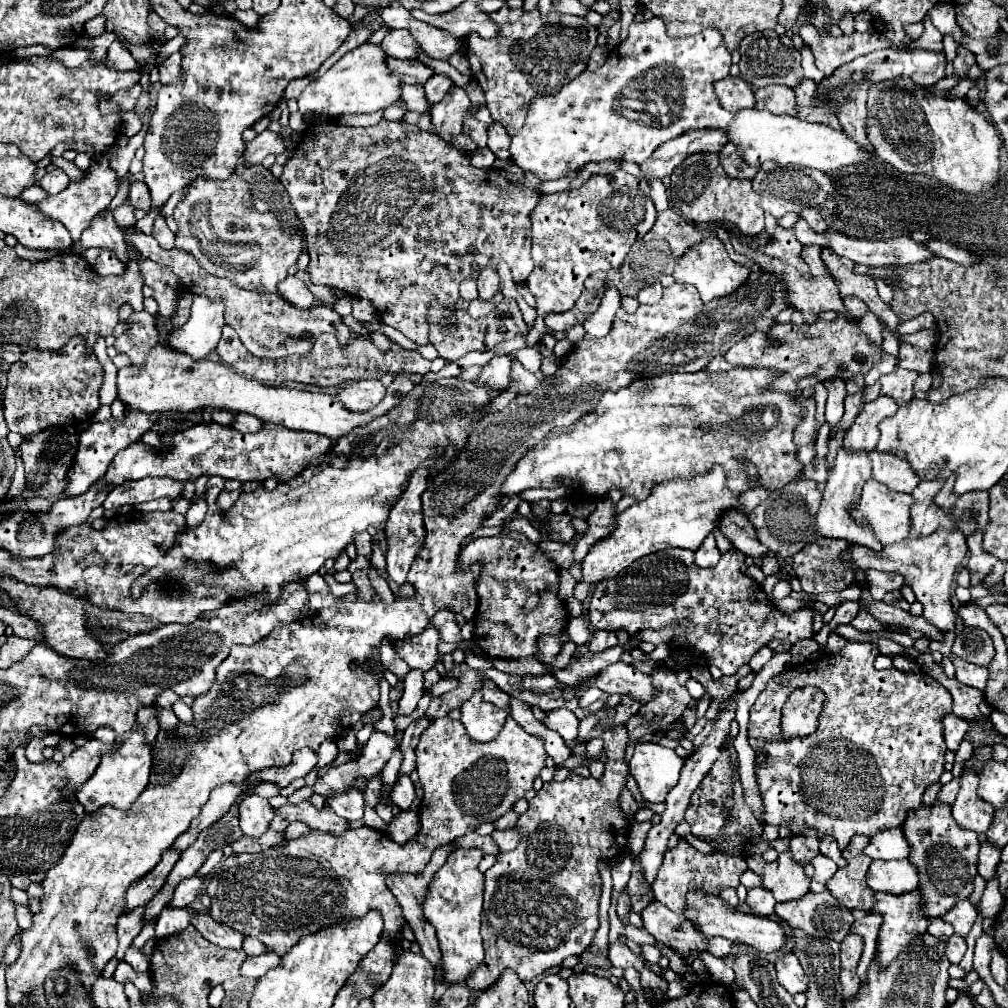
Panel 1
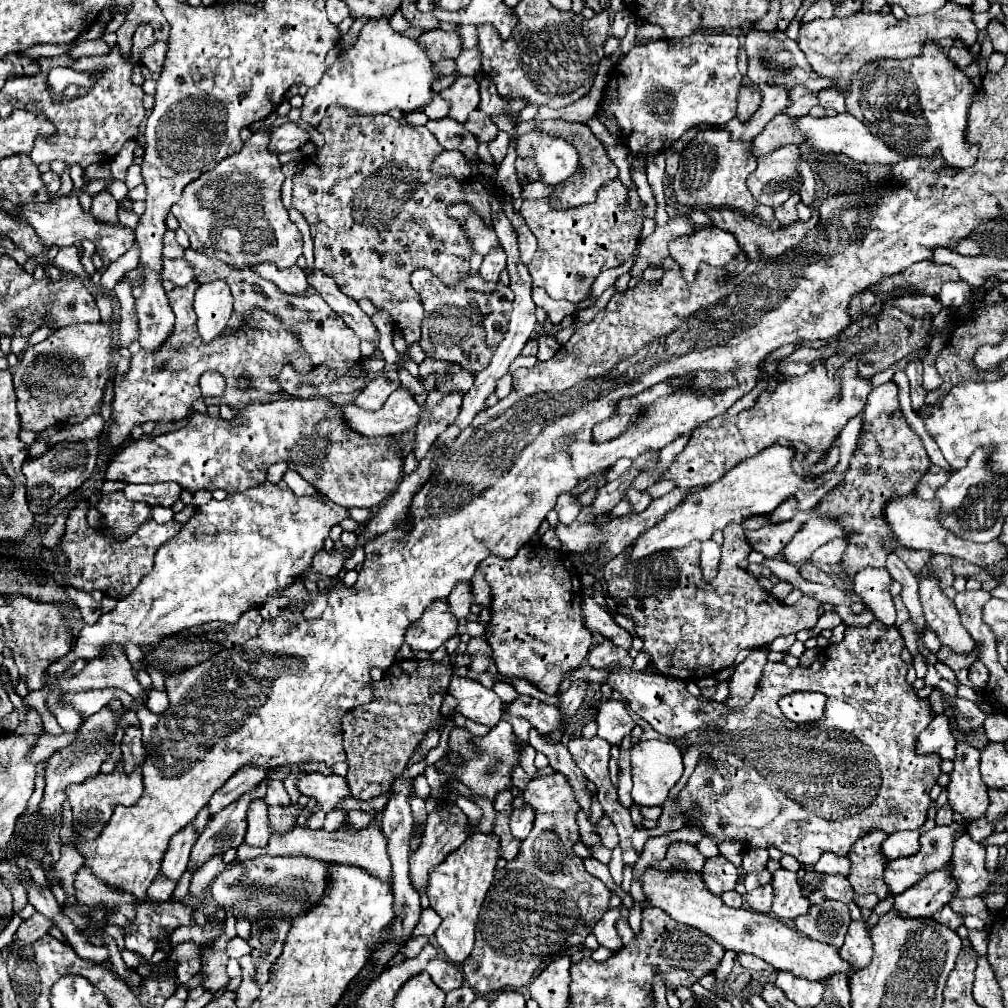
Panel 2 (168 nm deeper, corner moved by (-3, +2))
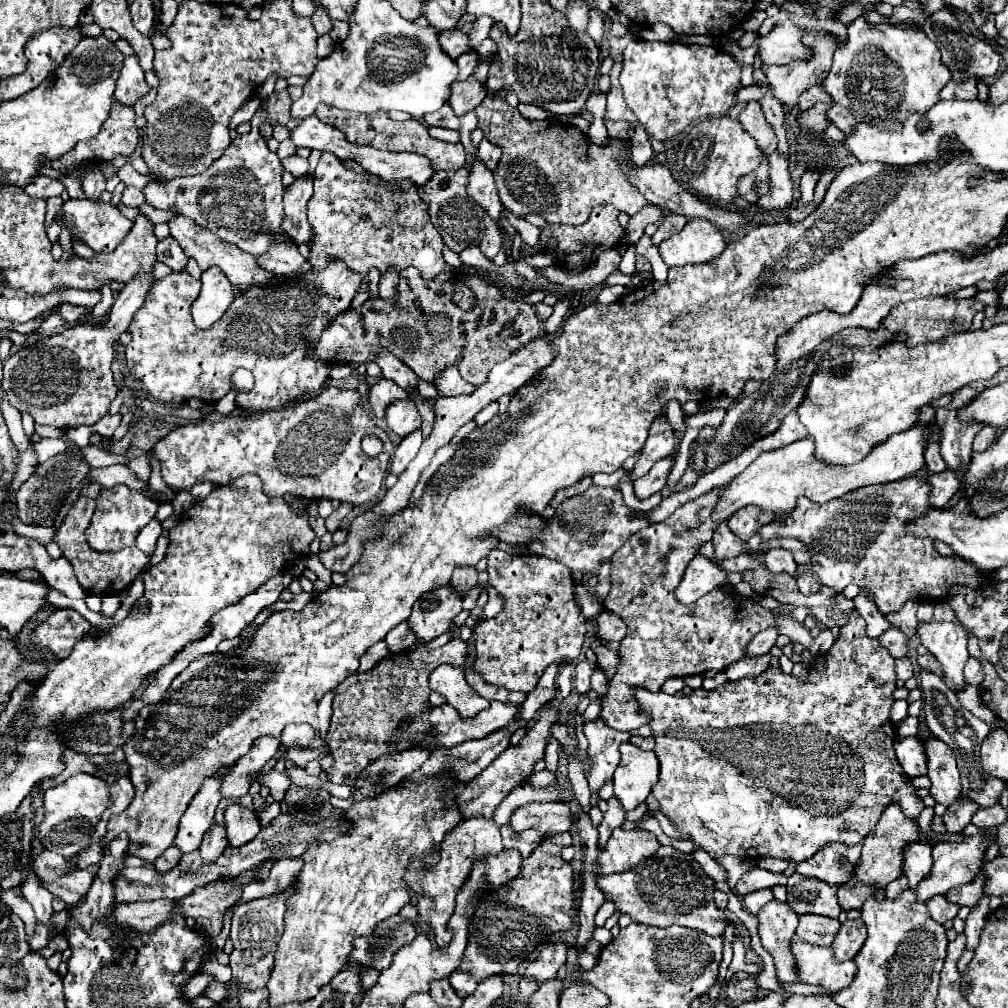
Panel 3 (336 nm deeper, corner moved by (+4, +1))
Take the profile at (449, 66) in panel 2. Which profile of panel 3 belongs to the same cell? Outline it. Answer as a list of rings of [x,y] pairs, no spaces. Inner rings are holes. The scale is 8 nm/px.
[[[468,52],[468,54],[462,54],[458,58],[458,66],[460,66],[460,74],[458,74],[458,80],[466,80],[474,68],[482,62],[482,56],[478,52]]]

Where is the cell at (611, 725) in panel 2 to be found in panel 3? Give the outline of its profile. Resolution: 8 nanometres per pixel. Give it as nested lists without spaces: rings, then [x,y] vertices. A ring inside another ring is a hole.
[[[598,718],[596,722],[584,724],[584,734],[590,744],[590,768],[586,772],[586,780],[590,784],[590,790],[598,792],[606,782],[612,780],[612,774],[620,762],[618,746],[630,740],[630,732],[612,730]]]

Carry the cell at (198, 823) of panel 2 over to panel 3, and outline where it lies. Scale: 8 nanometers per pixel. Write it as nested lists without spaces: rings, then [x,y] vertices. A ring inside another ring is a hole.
[[[222,770],[222,774],[214,774],[214,778],[206,778],[206,782],[202,782],[202,790],[198,790],[188,810],[184,812],[174,840],[174,844],[184,854],[198,850],[204,832],[214,824],[214,812],[222,800],[220,784],[224,776],[226,776],[226,770]]]

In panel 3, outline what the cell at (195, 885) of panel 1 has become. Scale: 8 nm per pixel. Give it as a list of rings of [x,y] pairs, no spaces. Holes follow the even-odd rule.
[[[214,824],[204,834],[204,840],[200,844],[200,854],[202,854],[202,858],[206,862],[214,862],[214,860],[218,860],[218,856],[222,856],[226,846],[228,846],[228,842],[226,842],[226,828]]]

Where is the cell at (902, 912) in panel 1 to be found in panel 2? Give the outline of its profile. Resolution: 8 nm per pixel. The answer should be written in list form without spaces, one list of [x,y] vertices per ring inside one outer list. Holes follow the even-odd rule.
[[[943,867],[929,873],[905,893],[895,895],[893,909],[905,919],[927,919],[953,899],[953,891],[955,883],[951,881],[947,867]]]

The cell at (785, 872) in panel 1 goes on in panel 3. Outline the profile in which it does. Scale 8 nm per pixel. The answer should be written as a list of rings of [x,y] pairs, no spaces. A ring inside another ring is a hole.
[[[772,900],[758,912],[758,920],[760,942],[774,958],[778,980],[782,984],[800,982],[796,958],[792,954],[792,940],[798,926],[796,912],[786,902]]]

